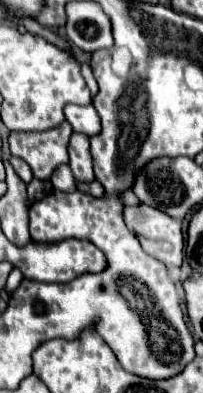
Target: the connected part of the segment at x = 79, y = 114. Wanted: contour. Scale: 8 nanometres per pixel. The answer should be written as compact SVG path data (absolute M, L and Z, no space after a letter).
M67 105L65 107L65 119L73 125L73 131L79 131L79 133L85 133L85 135L95 135L99 133L99 127L101 127L101 119L95 111L93 105Z

